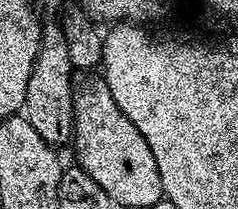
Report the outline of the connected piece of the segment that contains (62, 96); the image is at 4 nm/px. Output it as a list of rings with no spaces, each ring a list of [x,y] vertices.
[[[45,19],[40,26],[40,45],[34,62],[34,70],[30,70],[30,82],[26,82],[26,98],[24,99],[23,115],[42,134],[48,144],[61,146],[73,139],[72,123],[72,86],[74,69],[70,62],[70,49],[66,47],[66,34],[62,34],[60,20]]]

